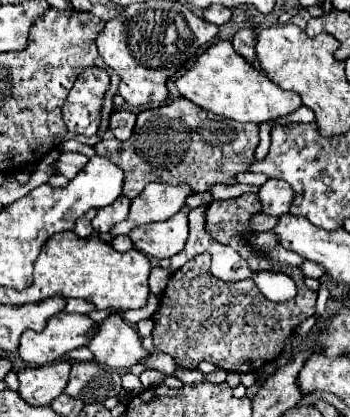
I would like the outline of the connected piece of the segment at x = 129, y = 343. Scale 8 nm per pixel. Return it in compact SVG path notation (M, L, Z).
M111 316L101 322L87 348L95 354L95 362L111 368L131 368L149 356L141 346L139 334L121 316Z

